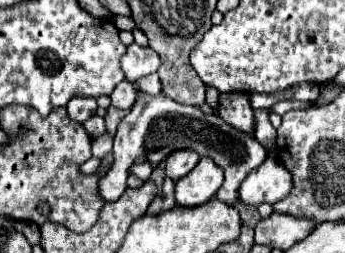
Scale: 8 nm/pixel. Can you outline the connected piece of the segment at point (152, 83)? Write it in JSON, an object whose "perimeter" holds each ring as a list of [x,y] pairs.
{"perimeter":[[[148,75],[148,77],[142,77],[136,81],[136,87],[140,93],[146,93],[146,95],[158,95],[160,89],[162,89],[162,83],[158,79],[158,75]]]}

